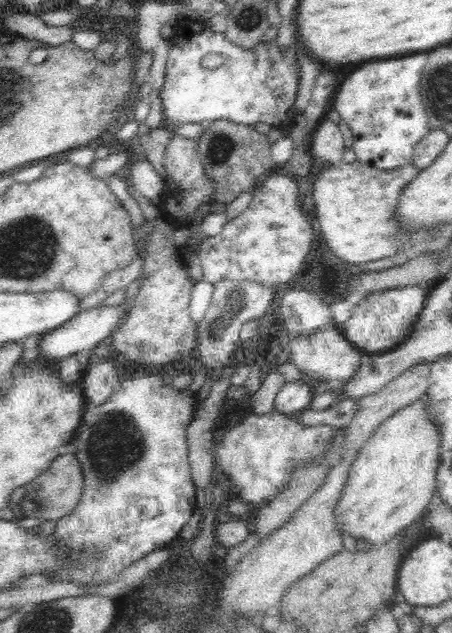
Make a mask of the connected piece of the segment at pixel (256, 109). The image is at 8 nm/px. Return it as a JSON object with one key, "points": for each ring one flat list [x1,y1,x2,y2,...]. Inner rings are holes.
{"points":[[190,18,177,19,177,24,175,26,175,33,170,37,169,40,164,42,170,43,170,51,168,52,166,67,165,67,165,76,164,83,162,84,161,90,159,91,160,99,162,99,162,111,163,119,160,126,165,127,175,127,181,126,185,123,202,123,203,121,218,121,219,119,225,119,228,121,234,121,236,123,242,123,244,125,253,125,255,123,268,123,273,127,278,127,284,121,292,118,294,115,294,100,296,99,298,84,299,84,299,71,300,66,298,65,298,59,296,56,289,57,285,56,280,52,280,49,276,45,277,41,274,39,272,43,267,46,262,43,256,45,251,50,238,49,236,45,232,44,225,37,225,33,214,32,209,27,208,22,191,20],[208,53,219,53,224,61,223,63,215,69,202,68,202,58]]}

